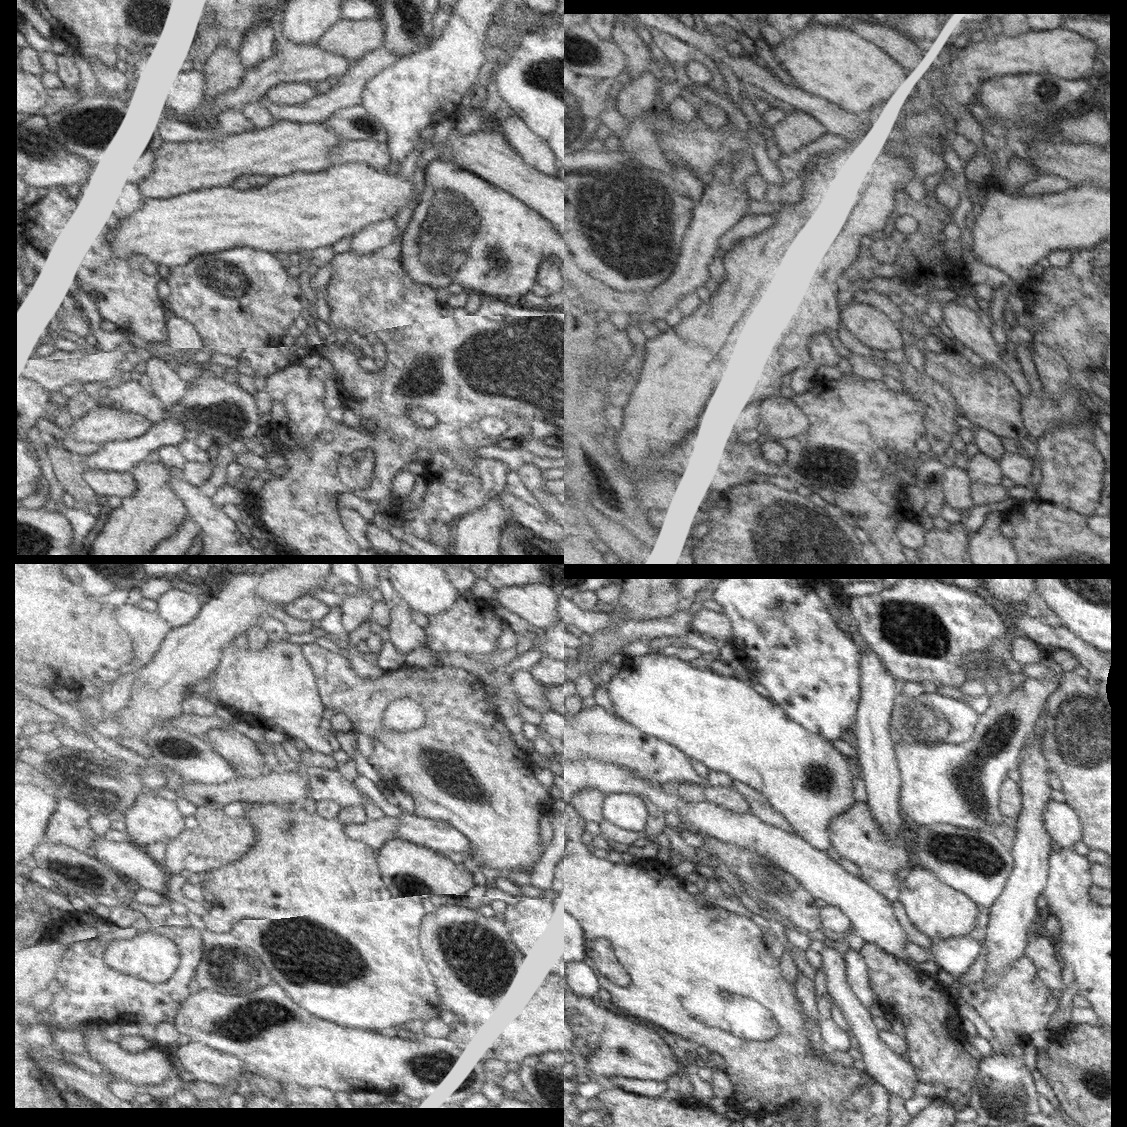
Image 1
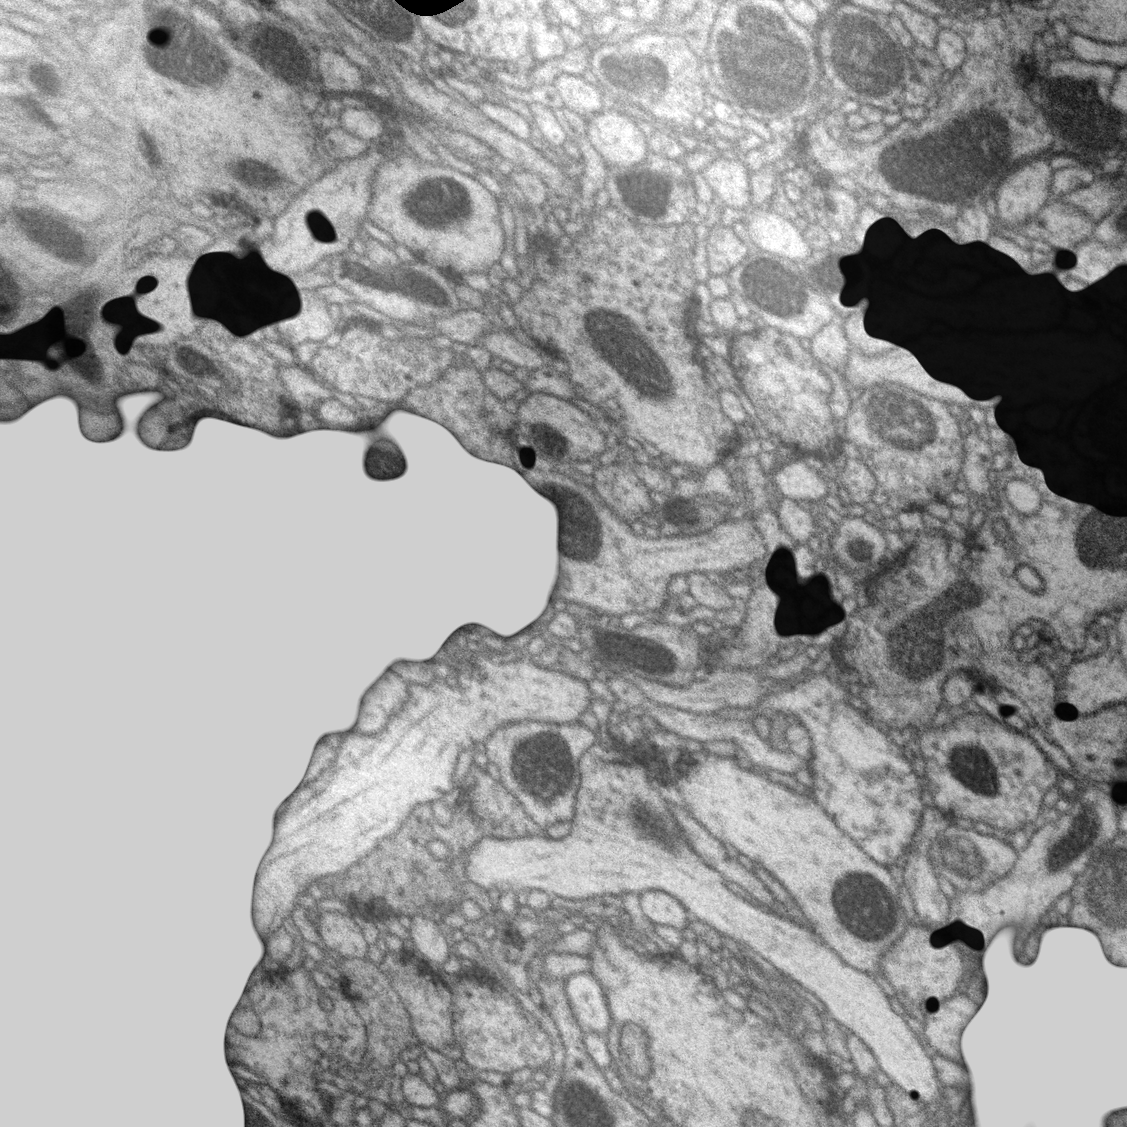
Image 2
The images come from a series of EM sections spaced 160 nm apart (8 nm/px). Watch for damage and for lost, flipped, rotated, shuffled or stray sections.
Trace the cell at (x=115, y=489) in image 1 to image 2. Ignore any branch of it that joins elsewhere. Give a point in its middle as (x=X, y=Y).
(x=707, y=594)

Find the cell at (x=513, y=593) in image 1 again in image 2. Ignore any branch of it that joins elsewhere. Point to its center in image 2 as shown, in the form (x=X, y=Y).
(x=731, y=180)

